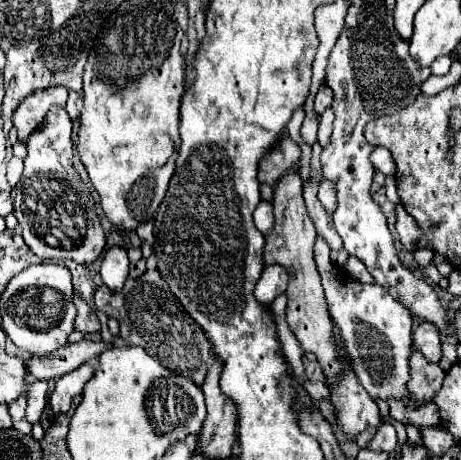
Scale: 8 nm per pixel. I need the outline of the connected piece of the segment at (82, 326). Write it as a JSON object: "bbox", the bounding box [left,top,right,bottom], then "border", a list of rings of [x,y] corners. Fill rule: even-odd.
{"bbox":[74,295,100,333],"border":[[[74,295],[74,305],[78,309],[78,315],[76,315],[76,329],[82,331],[82,333],[96,333],[100,331],[100,321],[98,317],[94,315],[94,311],[86,305],[86,301],[78,295]]]}

